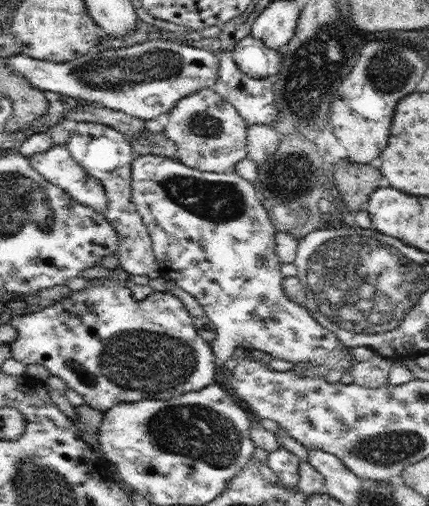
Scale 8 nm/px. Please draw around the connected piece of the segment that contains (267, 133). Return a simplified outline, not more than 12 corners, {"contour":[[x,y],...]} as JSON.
{"contour":[[247,123],[248,157],[265,162],[282,136],[271,124]]}

